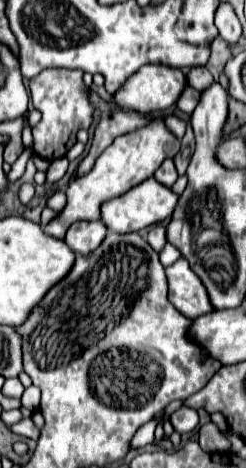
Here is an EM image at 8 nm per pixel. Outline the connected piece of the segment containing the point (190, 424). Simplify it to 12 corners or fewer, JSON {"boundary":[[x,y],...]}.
{"boundary":[[186,405],[170,415],[178,433],[190,433],[198,425],[198,413]]}

